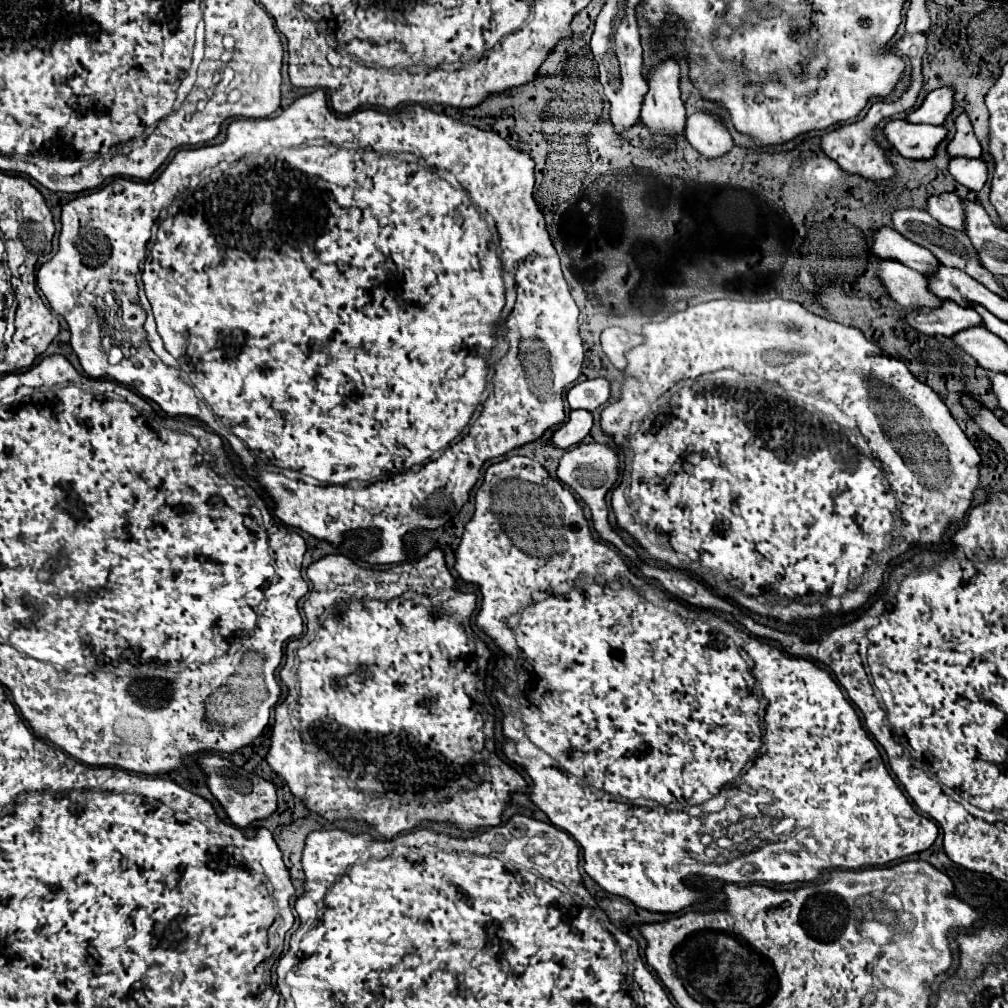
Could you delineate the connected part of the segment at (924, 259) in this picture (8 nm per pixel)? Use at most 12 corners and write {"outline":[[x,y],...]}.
{"outline":[[893,228],[875,232],[873,252],[925,276],[941,266]]}

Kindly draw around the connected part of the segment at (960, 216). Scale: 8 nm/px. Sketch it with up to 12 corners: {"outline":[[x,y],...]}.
{"outline":[[957,194],[931,196],[927,212],[943,226],[965,230]]}

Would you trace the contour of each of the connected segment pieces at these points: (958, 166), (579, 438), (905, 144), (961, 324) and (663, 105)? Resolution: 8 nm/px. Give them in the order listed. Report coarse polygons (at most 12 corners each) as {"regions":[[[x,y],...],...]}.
{"regions":[[[957,156],[949,164],[955,180],[975,192],[987,182],[981,158]],[[571,410],[553,434],[553,444],[567,450],[589,434],[593,414]],[[893,120],[885,136],[913,160],[929,160],[947,128]],[[951,300],[929,314],[911,312],[907,322],[929,336],[955,336],[981,326],[973,308]],[[679,64],[649,78],[641,122],[653,136],[679,138],[685,106]]]}

